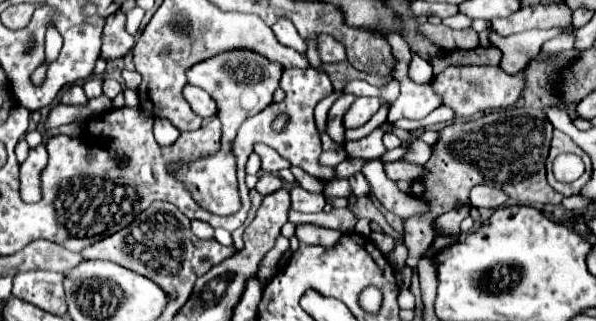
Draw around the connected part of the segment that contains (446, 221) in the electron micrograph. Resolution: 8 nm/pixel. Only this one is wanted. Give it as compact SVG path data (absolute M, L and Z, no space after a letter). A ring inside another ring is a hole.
M460 206L456 210L450 210L442 216L436 218L434 226L440 234L448 234L448 236L458 236L460 234L460 222L470 214L470 208L468 206Z

